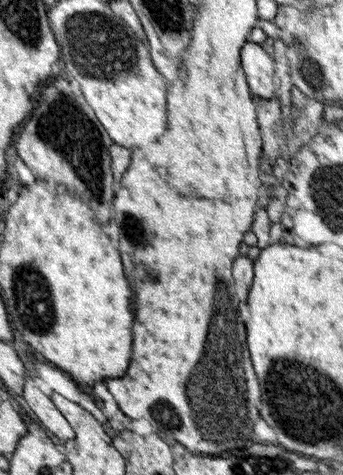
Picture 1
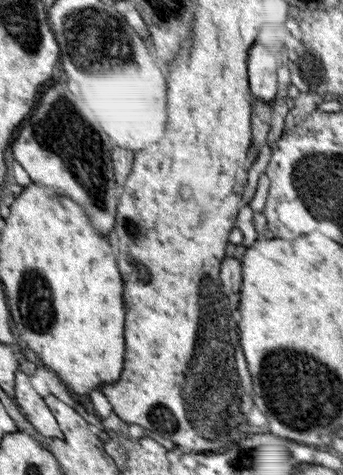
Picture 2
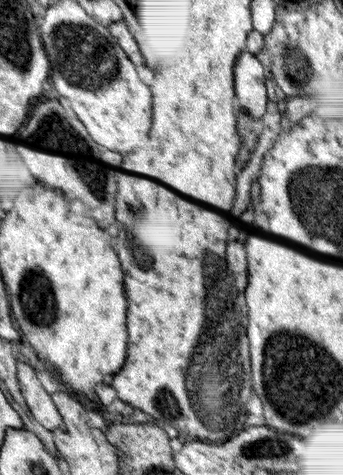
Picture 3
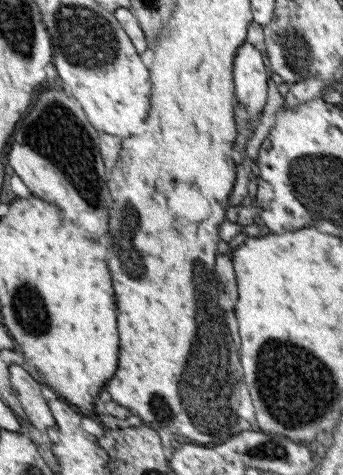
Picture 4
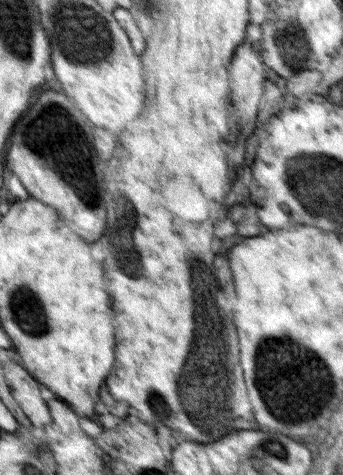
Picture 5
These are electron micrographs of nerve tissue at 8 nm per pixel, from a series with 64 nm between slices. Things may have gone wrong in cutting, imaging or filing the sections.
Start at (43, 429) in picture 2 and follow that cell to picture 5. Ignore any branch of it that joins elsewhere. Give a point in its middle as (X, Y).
(26, 388)

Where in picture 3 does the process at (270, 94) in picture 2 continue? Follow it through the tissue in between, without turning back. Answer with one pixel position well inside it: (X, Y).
(251, 85)

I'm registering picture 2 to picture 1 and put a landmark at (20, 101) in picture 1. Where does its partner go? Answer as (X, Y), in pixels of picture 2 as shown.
(21, 102)

